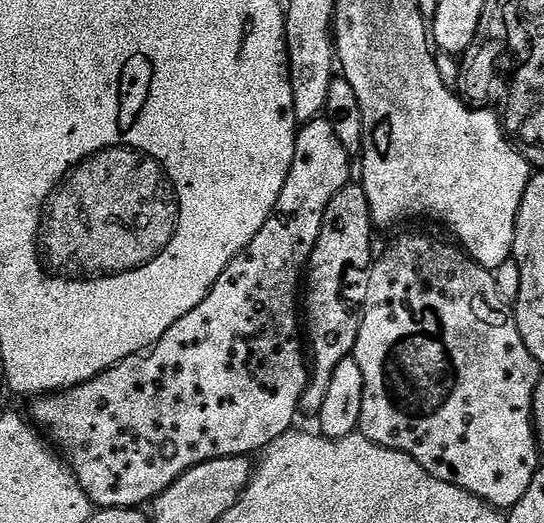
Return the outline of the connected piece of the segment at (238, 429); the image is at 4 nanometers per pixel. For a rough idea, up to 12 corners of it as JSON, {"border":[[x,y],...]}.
{"border":[[352,156],[273,216],[149,350],[29,417],[95,507],[291,433],[300,287]]}

